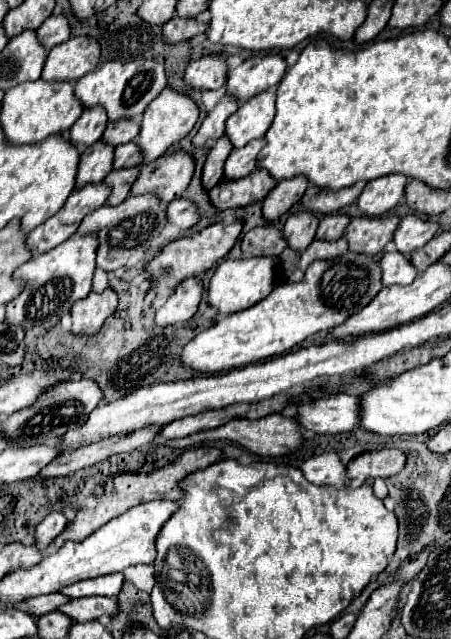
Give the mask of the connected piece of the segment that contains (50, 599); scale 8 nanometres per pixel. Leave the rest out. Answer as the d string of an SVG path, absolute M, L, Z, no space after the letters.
M54 592L54 594L46 594L46 596L38 596L38 598L28 598L18 608L20 610L26 610L28 614L32 614L32 616L38 618L42 614L48 614L48 612L58 610L58 606L62 606L66 602L70 602L70 598L66 598L60 592Z

